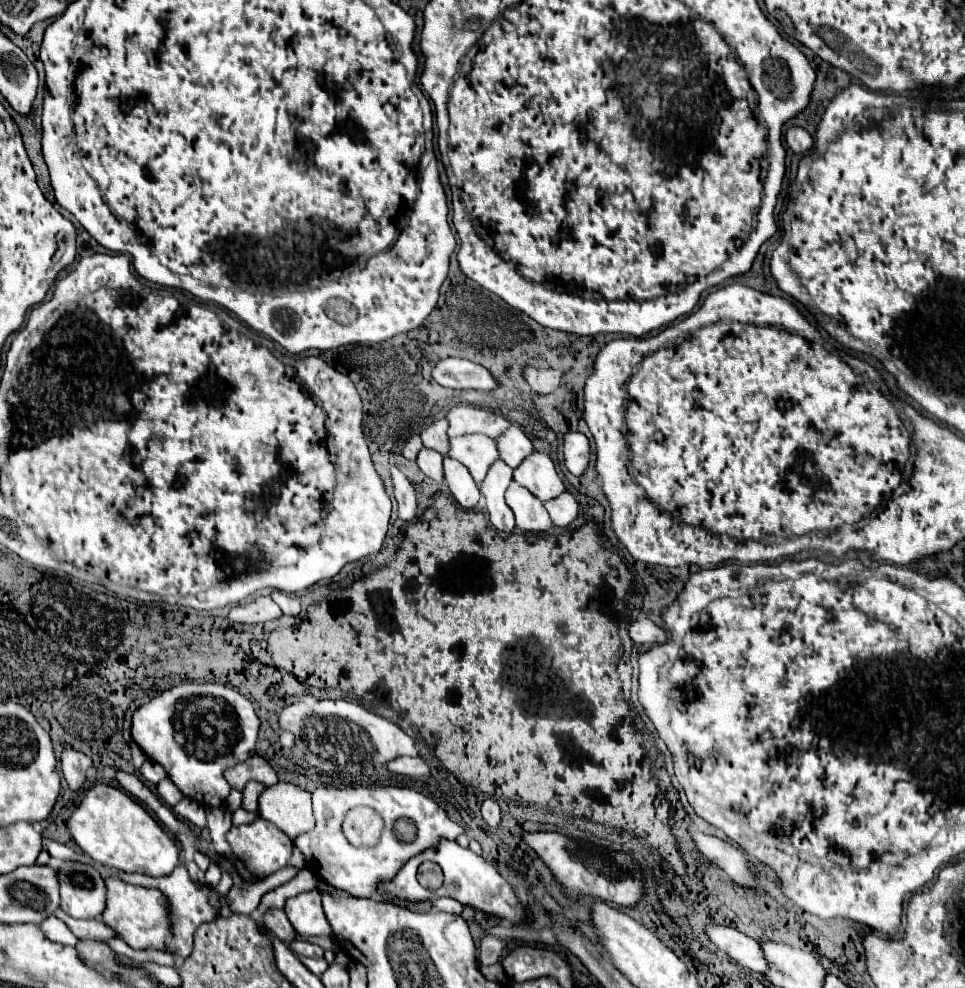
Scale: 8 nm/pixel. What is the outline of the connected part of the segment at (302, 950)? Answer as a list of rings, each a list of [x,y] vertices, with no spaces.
[[[293,941],[289,943],[289,949],[295,955],[305,955],[305,957],[323,957],[323,949],[319,945],[307,943],[307,941]]]

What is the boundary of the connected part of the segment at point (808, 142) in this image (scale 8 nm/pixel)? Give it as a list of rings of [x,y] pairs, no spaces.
[[[791,127],[785,137],[787,137],[787,145],[795,153],[803,155],[803,153],[807,153],[807,151],[813,149],[813,137],[805,129],[801,129],[801,127]]]

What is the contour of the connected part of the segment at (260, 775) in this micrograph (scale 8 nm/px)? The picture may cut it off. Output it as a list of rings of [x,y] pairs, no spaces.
[[[255,753],[253,757],[237,763],[235,767],[225,769],[223,775],[225,775],[225,779],[229,781],[229,785],[235,787],[235,789],[239,789],[239,791],[241,791],[241,789],[245,787],[245,783],[251,781],[251,779],[255,779],[255,781],[259,781],[259,783],[267,783],[267,787],[271,787],[271,785],[277,783],[277,773],[275,773],[275,769],[273,769],[259,753]]]

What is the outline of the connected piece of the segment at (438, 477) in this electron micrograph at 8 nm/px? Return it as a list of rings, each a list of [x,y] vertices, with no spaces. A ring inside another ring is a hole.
[[[421,449],[419,455],[417,455],[417,465],[433,481],[437,481],[437,483],[443,483],[445,481],[443,479],[443,455],[439,455],[437,451]]]

